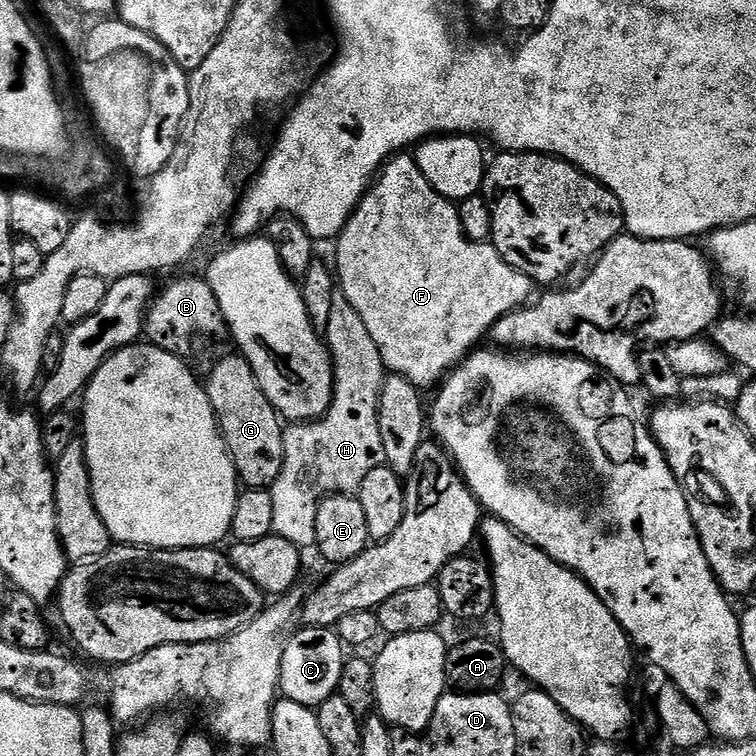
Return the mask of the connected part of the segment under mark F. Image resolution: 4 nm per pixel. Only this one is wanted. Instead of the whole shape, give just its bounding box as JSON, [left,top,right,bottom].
[334,154,533,390]

